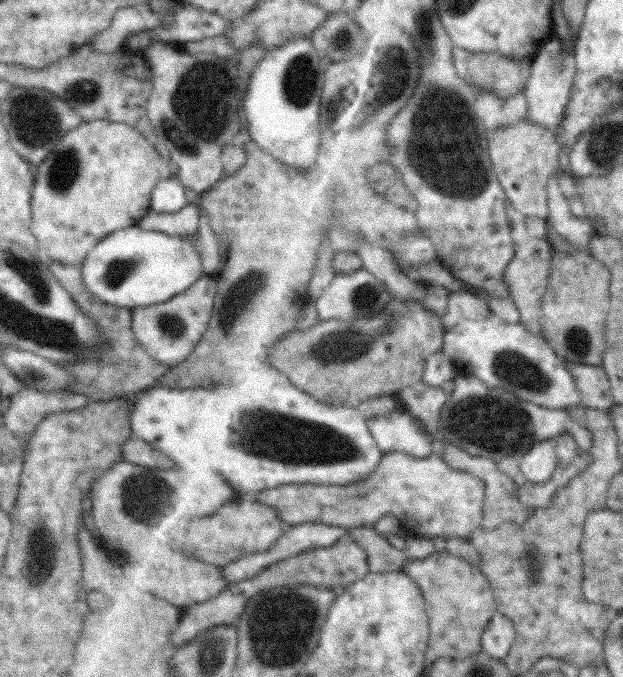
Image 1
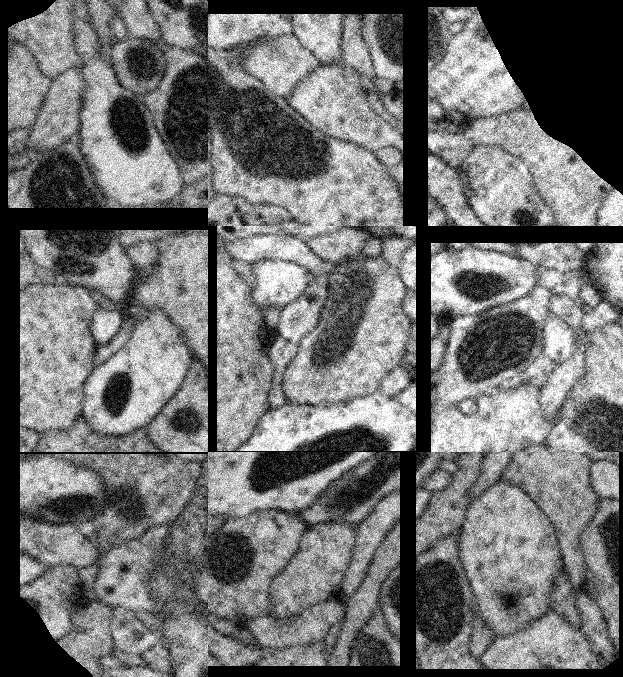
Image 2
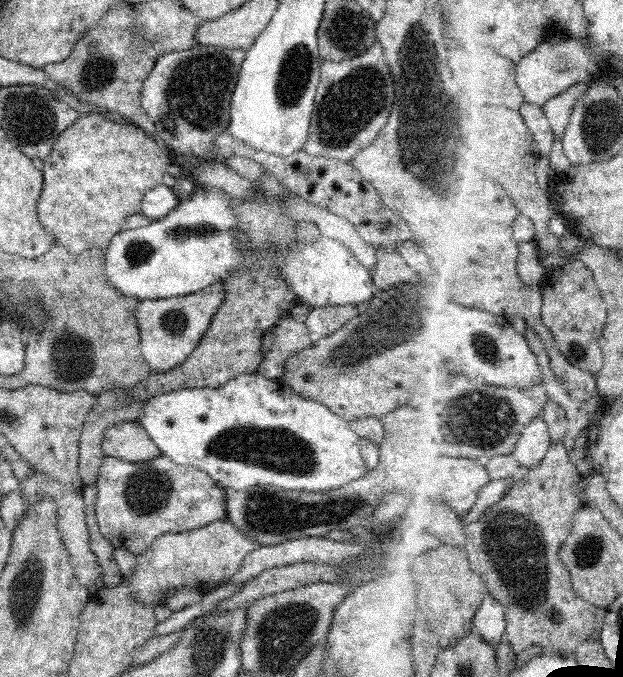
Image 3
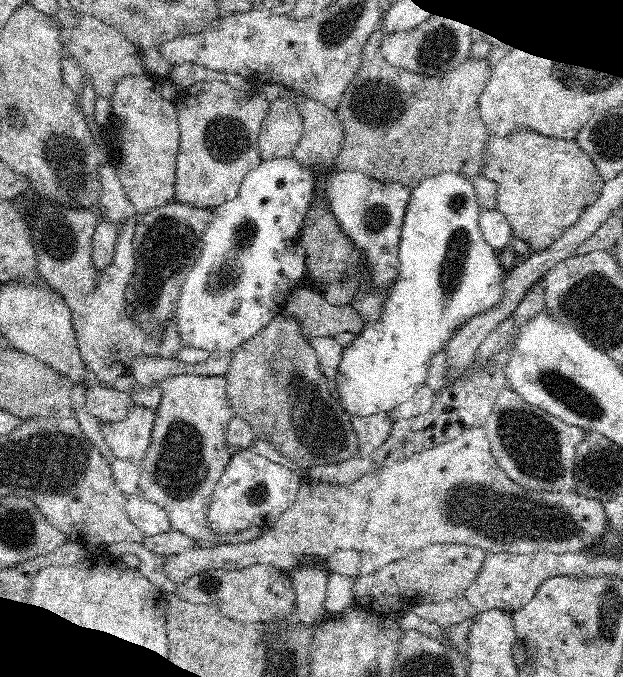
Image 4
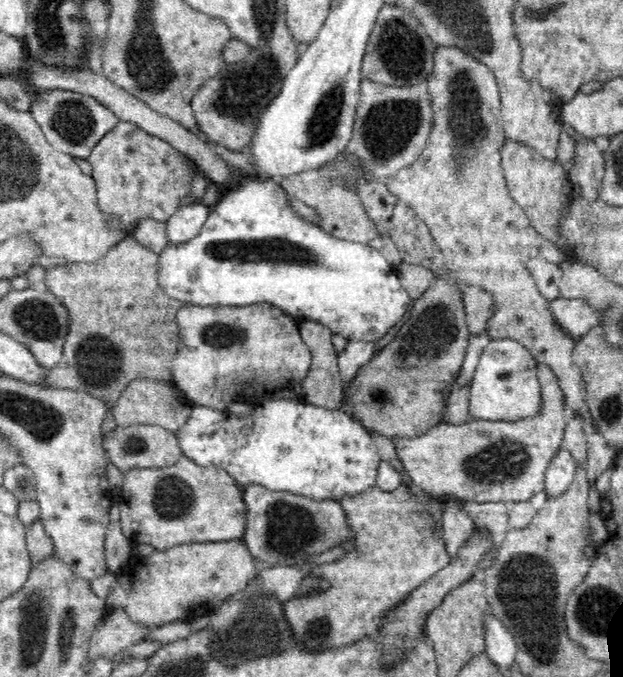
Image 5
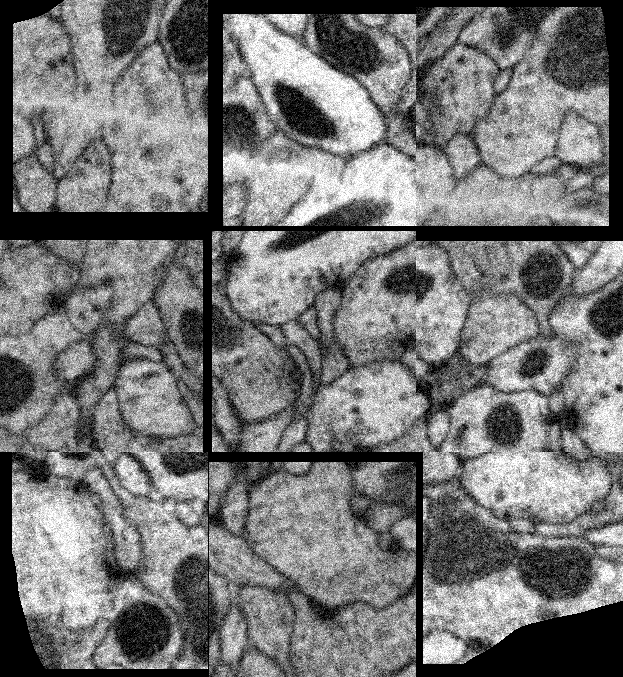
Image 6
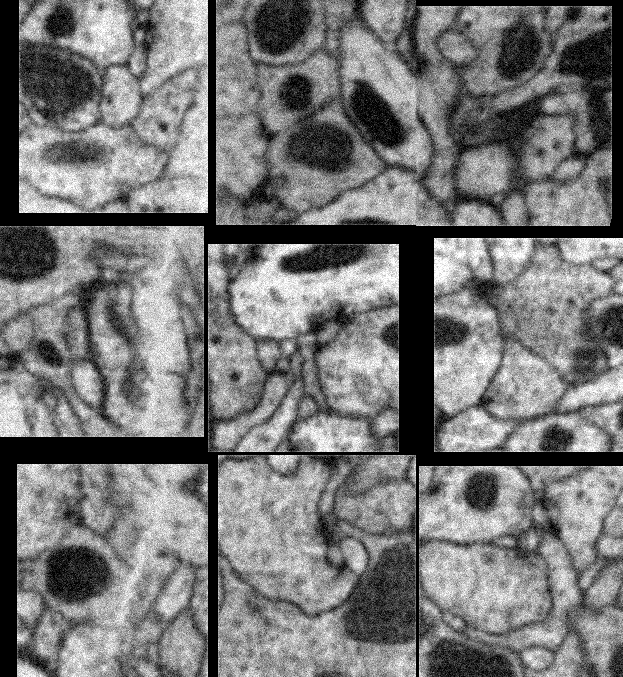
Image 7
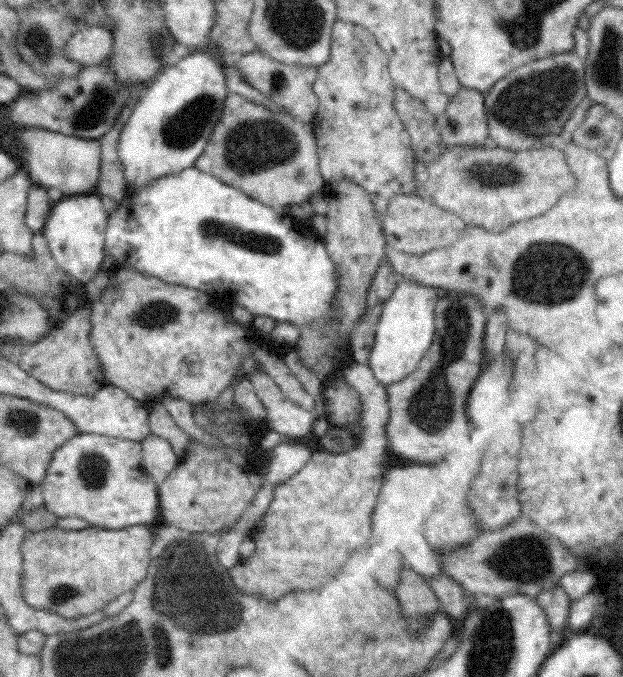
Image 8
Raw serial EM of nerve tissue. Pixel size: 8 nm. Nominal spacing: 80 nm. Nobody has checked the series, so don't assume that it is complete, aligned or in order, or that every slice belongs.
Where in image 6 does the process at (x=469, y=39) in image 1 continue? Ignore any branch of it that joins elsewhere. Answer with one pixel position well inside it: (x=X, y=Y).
(x=23, y=64)

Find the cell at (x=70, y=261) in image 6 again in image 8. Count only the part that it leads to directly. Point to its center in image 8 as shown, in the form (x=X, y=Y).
(x=422, y=125)

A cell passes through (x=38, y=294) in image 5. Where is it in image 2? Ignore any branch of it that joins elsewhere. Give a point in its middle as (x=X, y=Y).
(x=55, y=545)

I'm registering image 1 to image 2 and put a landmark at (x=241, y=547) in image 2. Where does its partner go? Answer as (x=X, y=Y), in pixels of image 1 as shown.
(x=163, y=494)

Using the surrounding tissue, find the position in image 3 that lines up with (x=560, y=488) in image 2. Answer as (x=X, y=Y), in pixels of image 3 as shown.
(x=450, y=607)

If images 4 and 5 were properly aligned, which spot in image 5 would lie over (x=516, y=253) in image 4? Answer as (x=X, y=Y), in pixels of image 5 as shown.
(x=213, y=192)

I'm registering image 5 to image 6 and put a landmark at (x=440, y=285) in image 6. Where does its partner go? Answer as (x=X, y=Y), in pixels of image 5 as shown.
(x=194, y=342)

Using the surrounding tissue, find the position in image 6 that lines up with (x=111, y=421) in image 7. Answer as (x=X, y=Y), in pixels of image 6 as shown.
(x=160, y=492)

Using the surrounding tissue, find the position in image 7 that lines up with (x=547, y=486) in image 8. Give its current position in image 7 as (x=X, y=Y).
(x=59, y=500)

